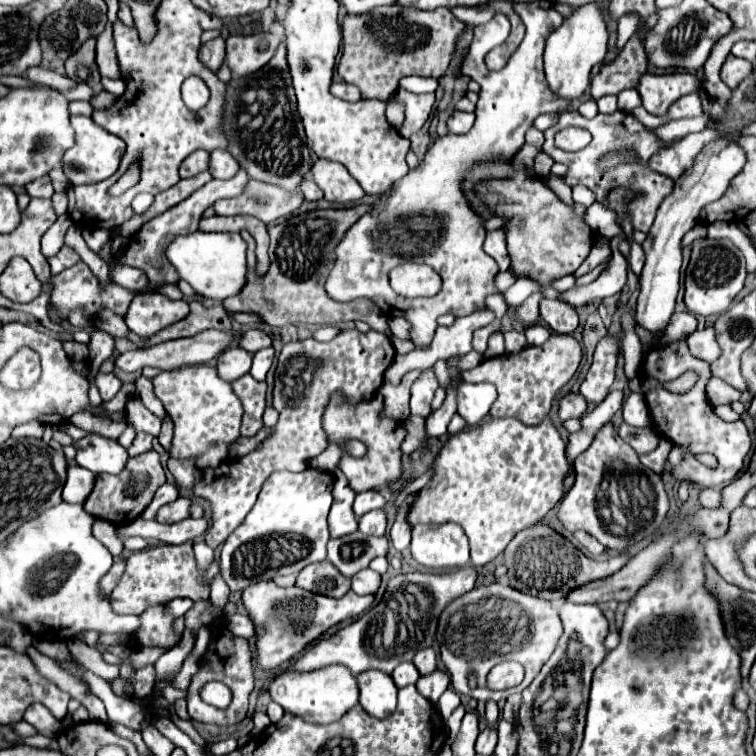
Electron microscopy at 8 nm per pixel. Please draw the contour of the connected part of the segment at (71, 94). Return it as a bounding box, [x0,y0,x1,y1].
[62,86,92,100]

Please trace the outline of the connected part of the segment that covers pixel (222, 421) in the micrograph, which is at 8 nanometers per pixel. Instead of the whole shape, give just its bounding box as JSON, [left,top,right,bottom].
[154,366,242,468]

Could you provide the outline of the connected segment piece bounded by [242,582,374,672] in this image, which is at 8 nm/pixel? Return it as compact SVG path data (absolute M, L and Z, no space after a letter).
M258 582L242 592L242 604L248 610L248 616L256 632L256 664L264 672L280 670L294 656L298 656L308 644L322 636L330 626L358 618L372 604L374 596L358 596L352 590L342 598L328 598L322 594L306 592L298 586L280 588L274 582Z

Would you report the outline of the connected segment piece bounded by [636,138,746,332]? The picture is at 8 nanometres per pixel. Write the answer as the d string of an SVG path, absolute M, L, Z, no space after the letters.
M720 138L712 144L708 144L698 154L694 166L688 168L688 172L684 172L684 176L680 180L676 180L674 192L660 204L654 226L642 244L642 248L646 252L646 264L640 274L640 296L638 296L636 322L640 326L644 326L646 330L660 332L668 326L670 316L674 312L680 266L682 266L680 240L690 228L694 228L698 224L700 208L708 202L718 200L726 192L730 180L736 176L738 170L742 170L744 162L746 162L746 156L744 156L742 148Z

